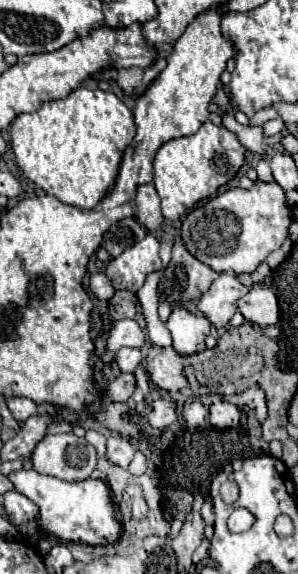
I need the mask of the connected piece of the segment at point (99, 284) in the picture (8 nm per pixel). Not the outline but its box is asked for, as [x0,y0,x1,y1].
[89,273,115,301]

